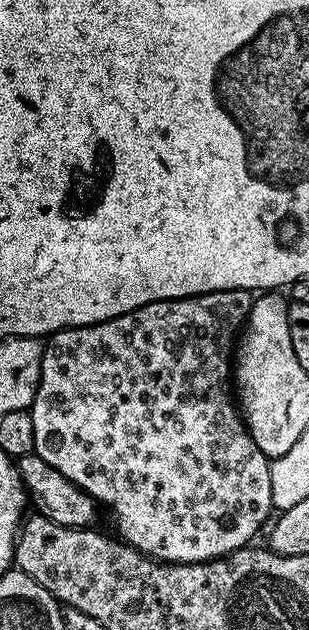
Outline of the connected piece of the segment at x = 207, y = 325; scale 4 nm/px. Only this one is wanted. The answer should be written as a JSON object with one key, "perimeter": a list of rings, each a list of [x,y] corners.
{"perimeter":[[[226,289],[225,291],[213,291],[212,293],[202,293],[200,297],[179,297],[175,301],[154,301],[145,307],[137,307],[137,311],[129,311],[120,317],[114,317],[108,321],[102,321],[100,325],[82,325],[76,329],[61,329],[57,333],[50,334],[46,338],[43,346],[43,358],[41,359],[41,375],[39,376],[39,386],[35,392],[35,398],[29,410],[33,419],[33,443],[37,455],[41,455],[41,459],[45,463],[49,463],[49,467],[57,467],[57,471],[61,471],[61,475],[70,477],[77,483],[77,487],[81,487],[90,495],[100,506],[103,505],[107,509],[111,509],[111,513],[115,516],[115,525],[119,528],[118,536],[126,541],[128,545],[139,549],[149,557],[155,558],[157,561],[167,561],[170,564],[177,563],[201,563],[202,561],[215,561],[218,557],[226,557],[227,554],[237,551],[238,549],[250,546],[251,541],[259,533],[259,528],[263,524],[268,524],[269,518],[273,513],[273,491],[271,490],[271,461],[257,447],[257,443],[253,443],[253,439],[249,435],[246,425],[243,424],[242,416],[237,408],[236,402],[233,400],[233,350],[237,345],[237,338],[240,336],[241,330],[246,322],[249,311],[251,310],[252,294],[245,289]]]}

